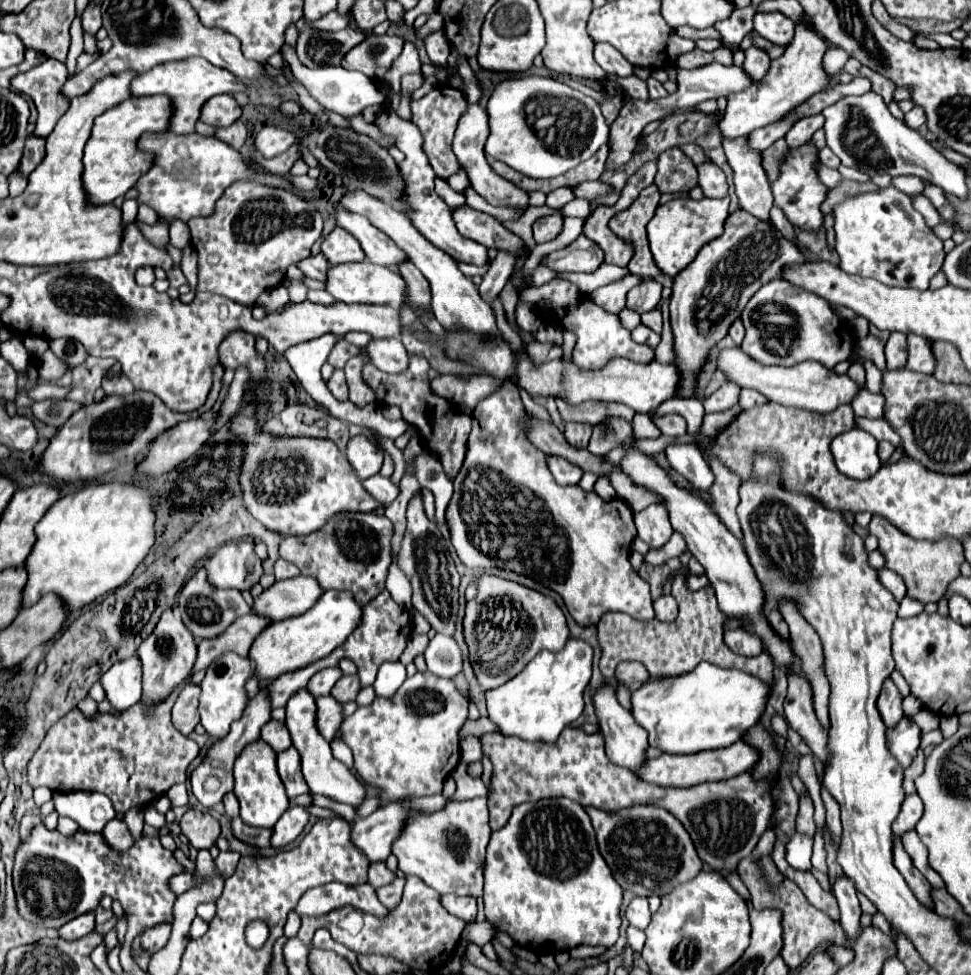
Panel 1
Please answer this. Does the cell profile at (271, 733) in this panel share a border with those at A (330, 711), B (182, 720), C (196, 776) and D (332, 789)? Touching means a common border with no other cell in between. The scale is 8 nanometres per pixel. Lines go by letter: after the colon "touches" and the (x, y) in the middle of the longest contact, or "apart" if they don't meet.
A: apart
B: apart
C: touches (261, 728)
D: touches (288, 731)

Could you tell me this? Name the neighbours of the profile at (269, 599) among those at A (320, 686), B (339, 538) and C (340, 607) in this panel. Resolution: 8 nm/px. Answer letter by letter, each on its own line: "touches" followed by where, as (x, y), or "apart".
A: apart
B: touches (314, 579)
C: touches (301, 613)

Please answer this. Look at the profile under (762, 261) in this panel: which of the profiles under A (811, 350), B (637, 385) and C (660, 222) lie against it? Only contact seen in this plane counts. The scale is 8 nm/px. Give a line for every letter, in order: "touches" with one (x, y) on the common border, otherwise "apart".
A: touches (756, 292)
B: touches (678, 371)
C: touches (704, 245)

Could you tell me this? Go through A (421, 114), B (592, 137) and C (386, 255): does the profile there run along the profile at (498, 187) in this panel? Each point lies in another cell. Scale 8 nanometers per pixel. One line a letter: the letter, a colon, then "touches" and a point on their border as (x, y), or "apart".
A: touches (453, 138)
B: touches (489, 131)
C: apart

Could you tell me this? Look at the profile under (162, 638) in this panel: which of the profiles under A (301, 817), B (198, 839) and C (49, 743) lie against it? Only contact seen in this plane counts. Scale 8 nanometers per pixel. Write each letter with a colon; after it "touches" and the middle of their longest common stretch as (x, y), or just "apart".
A: apart
B: apart
C: touches (171, 692)

